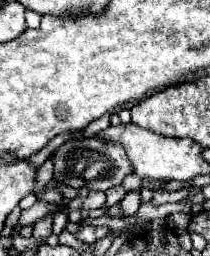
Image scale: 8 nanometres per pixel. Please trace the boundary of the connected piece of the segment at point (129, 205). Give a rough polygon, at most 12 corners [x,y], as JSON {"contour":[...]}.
{"contour":[[139,191],[121,201],[121,217],[133,217],[139,209]]}

